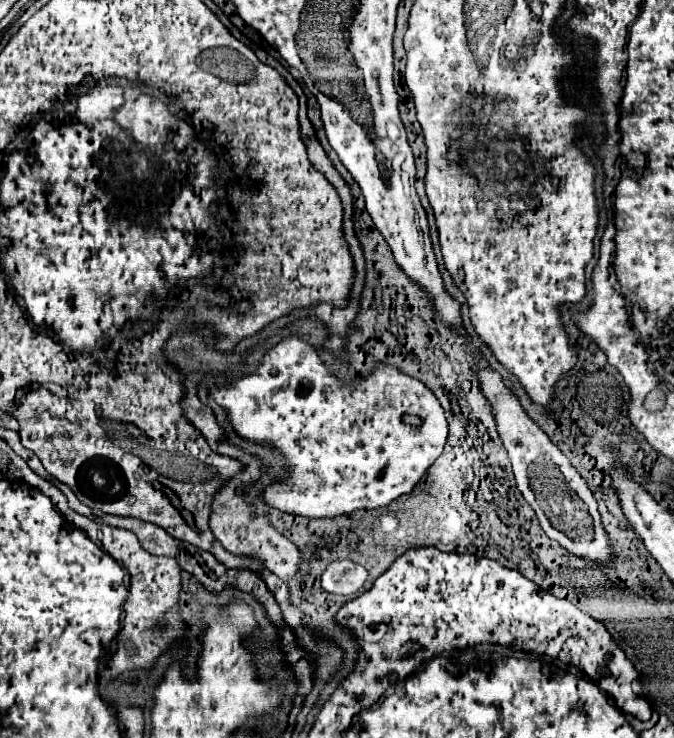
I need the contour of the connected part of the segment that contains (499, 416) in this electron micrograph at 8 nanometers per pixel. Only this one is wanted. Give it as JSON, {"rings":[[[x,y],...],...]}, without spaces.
{"rings":[[[483,356],[475,358],[473,372],[479,380],[483,396],[491,404],[491,412],[497,422],[497,432],[513,464],[517,488],[521,490],[529,506],[537,512],[537,518],[545,534],[575,556],[595,560],[601,566],[609,564],[613,552],[609,548],[609,538],[603,532],[597,502],[591,490],[587,488],[587,482],[571,466],[569,458],[557,448],[557,444],[553,444],[551,438],[527,416],[525,408],[521,406],[513,390],[505,384],[503,376],[497,370],[493,370]]]}

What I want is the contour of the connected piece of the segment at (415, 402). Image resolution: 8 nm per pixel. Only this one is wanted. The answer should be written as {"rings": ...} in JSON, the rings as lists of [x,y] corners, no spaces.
{"rings":[[[283,340],[279,342],[271,354],[265,356],[265,360],[261,362],[261,366],[257,368],[257,372],[237,380],[235,384],[231,386],[225,386],[225,388],[219,388],[213,392],[213,398],[217,400],[219,406],[227,408],[231,414],[231,424],[235,426],[237,434],[247,438],[247,440],[253,440],[253,442],[259,442],[259,444],[273,444],[281,450],[281,454],[285,456],[285,462],[289,466],[289,474],[283,482],[277,482],[269,488],[265,488],[265,500],[267,504],[283,510],[283,512],[291,512],[291,514],[301,514],[301,516],[309,516],[309,518],[323,518],[323,516],[337,516],[337,514],[345,514],[345,512],[355,512],[355,510],[361,510],[361,508],[385,508],[389,506],[395,498],[411,492],[415,488],[415,484],[421,480],[421,476],[427,472],[427,468],[441,456],[443,452],[443,446],[445,446],[445,438],[447,438],[447,420],[445,420],[445,412],[439,404],[439,400],[435,398],[435,394],[419,380],[399,372],[397,368],[391,368],[391,366],[377,366],[373,370],[373,374],[357,380],[357,382],[351,382],[351,384],[345,384],[341,382],[339,378],[335,378],[333,374],[329,374],[321,362],[321,358],[317,356],[315,348],[311,348],[309,344],[301,342],[301,340]]]}

